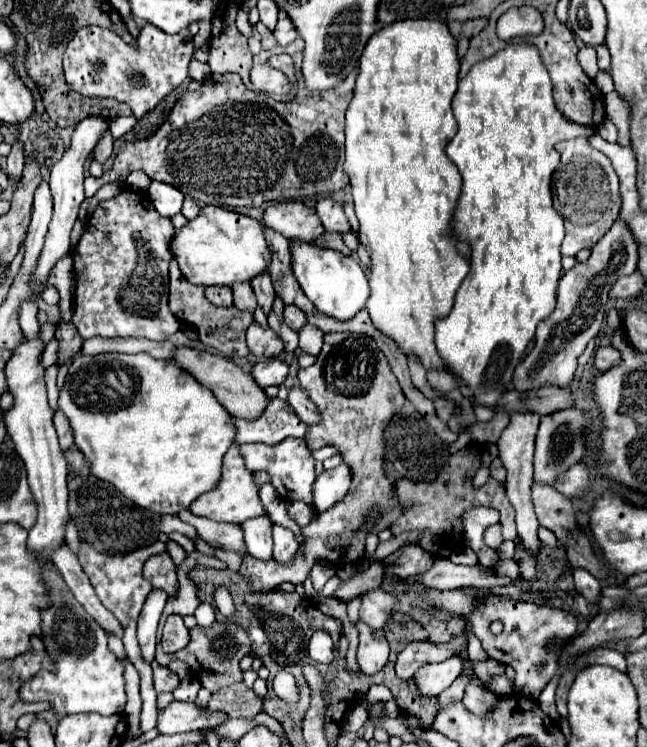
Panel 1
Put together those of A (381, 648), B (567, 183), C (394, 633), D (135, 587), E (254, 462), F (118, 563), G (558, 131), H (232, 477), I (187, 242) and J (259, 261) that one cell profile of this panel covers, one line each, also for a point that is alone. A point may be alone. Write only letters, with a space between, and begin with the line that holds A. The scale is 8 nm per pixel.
A
B
C
D F
E
G
H
I J

